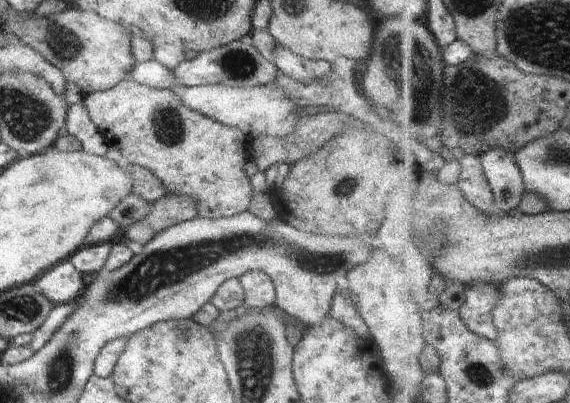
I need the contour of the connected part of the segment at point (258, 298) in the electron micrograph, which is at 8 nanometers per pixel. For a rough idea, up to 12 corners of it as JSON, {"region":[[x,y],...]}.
{"region":[[251,270],[237,279],[246,306],[275,304],[276,288],[264,271]]}

